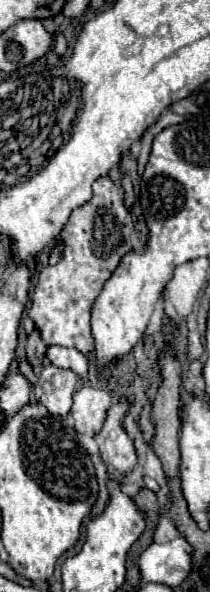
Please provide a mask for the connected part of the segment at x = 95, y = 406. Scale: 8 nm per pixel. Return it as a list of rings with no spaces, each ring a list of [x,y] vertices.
[[[81,387],[73,395],[71,413],[75,419],[77,439],[88,454],[100,456],[94,437],[103,427],[109,405],[111,405],[109,393],[97,387]]]

